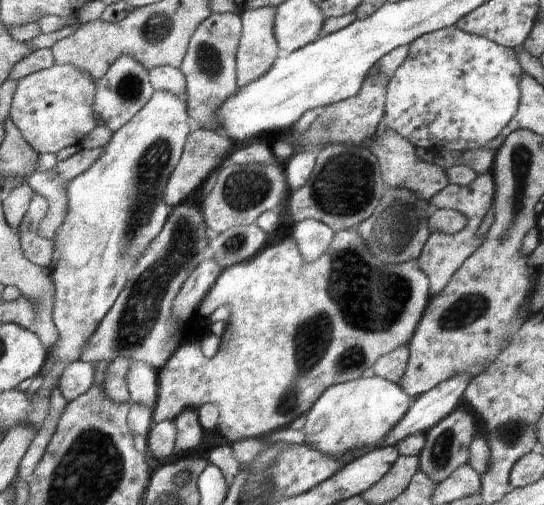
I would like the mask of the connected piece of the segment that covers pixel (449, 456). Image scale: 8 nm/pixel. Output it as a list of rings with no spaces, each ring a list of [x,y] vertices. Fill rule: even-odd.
[[[457,407],[448,417],[439,421],[425,434],[426,443],[421,451],[420,470],[426,472],[435,482],[439,483],[455,472],[470,459],[470,446],[476,435],[476,419],[469,415],[469,409]]]

